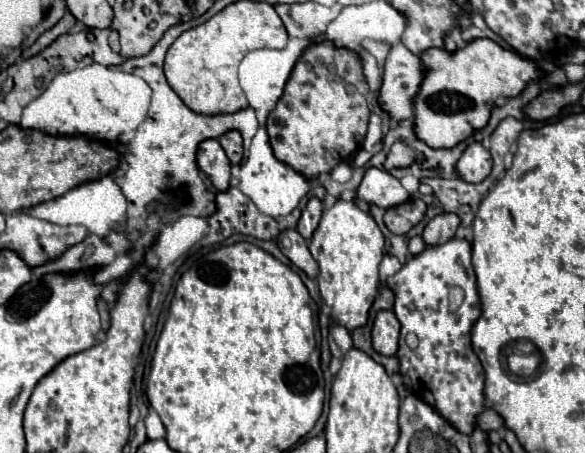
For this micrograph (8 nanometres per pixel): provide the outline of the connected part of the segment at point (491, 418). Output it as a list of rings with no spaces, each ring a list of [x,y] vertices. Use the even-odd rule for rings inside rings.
[[[482,411],[478,417],[476,417],[476,425],[482,429],[482,431],[490,431],[490,429],[502,429],[502,419],[500,415],[496,415],[494,411]]]

